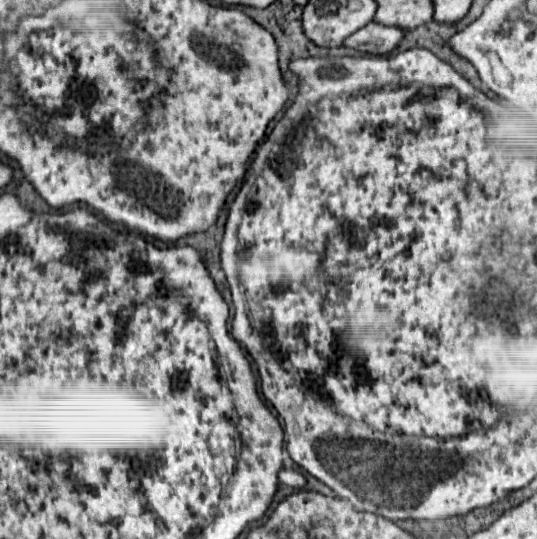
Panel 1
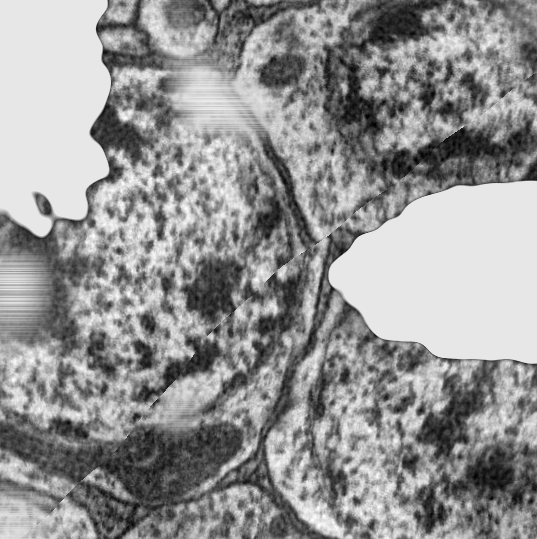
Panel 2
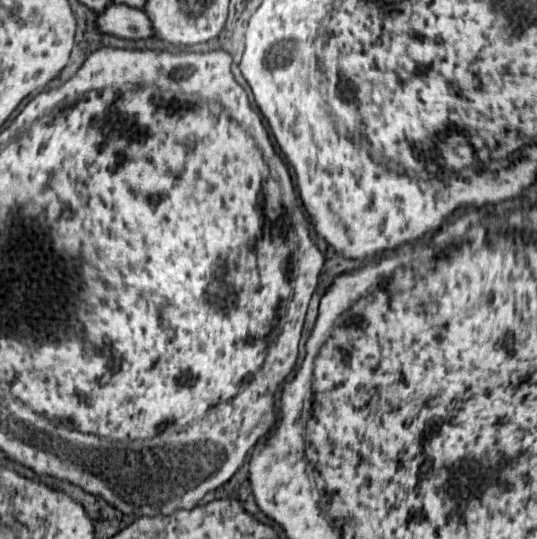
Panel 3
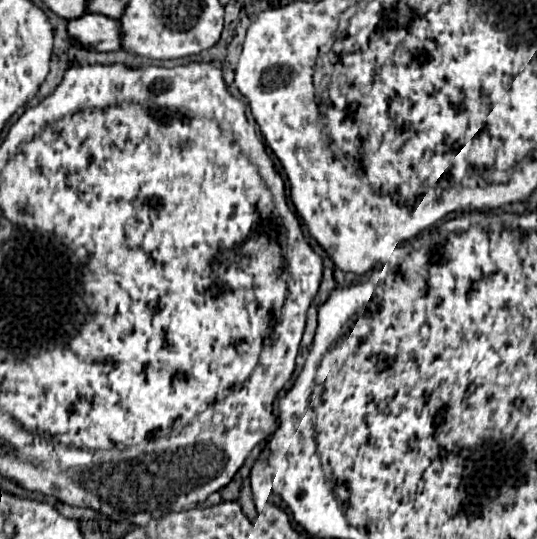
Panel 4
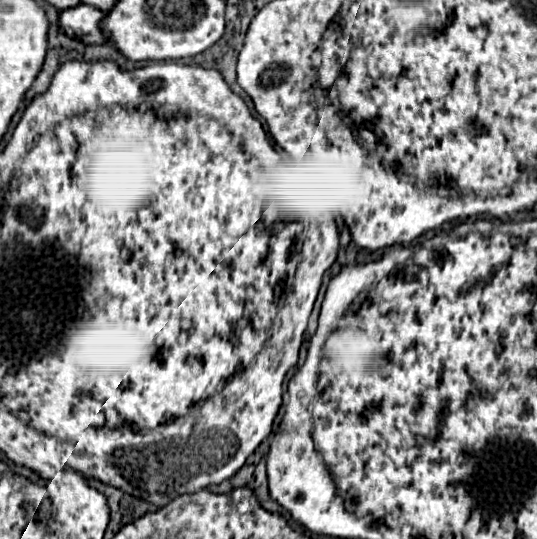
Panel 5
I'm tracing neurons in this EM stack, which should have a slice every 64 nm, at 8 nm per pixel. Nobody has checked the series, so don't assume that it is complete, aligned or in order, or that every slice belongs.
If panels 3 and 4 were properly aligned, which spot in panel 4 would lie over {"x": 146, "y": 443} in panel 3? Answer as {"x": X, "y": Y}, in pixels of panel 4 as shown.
{"x": 140, "y": 450}

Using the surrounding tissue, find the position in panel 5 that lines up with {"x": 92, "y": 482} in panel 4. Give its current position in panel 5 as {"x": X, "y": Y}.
{"x": 111, "y": 462}

